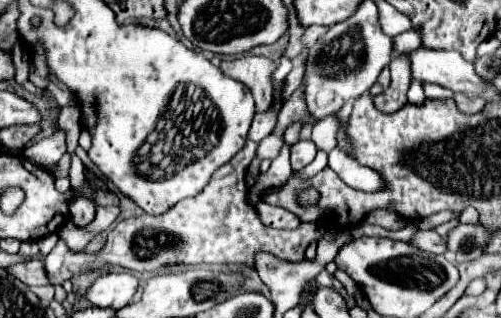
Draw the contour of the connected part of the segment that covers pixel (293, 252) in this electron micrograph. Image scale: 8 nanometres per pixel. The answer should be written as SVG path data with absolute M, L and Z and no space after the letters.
M247 141L245 147L223 167L215 171L205 191L197 197L183 199L171 211L163 215L139 215L129 217L115 225L107 235L103 249L95 253L75 253L63 239L45 257L45 269L53 285L61 285L73 275L81 275L99 265L119 265L139 273L155 273L165 265L231 265L231 267L255 267L255 253L267 251L279 259L303 261L309 241L323 237L325 227L321 223L301 223L291 231L267 227L261 223L255 207L249 201L249 187L245 183L245 171L255 157L257 143Z

